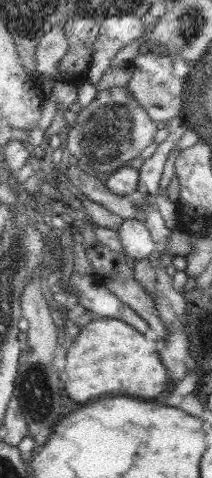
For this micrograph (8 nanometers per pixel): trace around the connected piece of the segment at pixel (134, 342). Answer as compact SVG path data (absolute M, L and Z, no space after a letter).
M96 318L81 328L65 355L67 380L62 385L73 401L85 403L87 397L103 393L121 393L135 397L153 397L165 391L167 369L157 355L156 341L145 339L138 330L117 319Z

